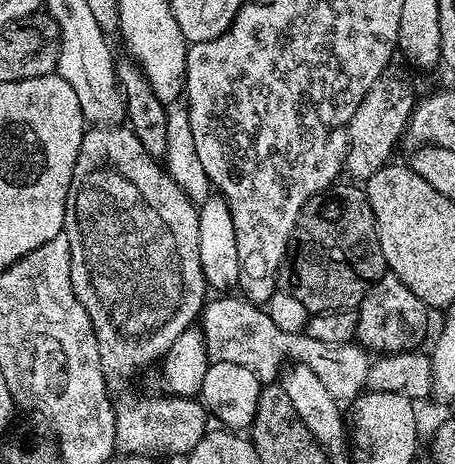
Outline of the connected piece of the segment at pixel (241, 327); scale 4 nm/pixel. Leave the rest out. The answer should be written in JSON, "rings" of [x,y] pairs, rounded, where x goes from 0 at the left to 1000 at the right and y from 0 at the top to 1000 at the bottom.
{"rings":[[[479,638],[473,651],[455,649],[440,679],[444,735],[468,778],[527,784],[527,793],[552,797],[569,823],[593,828],[613,813],[624,782],[635,776],[668,793],[686,793],[745,871],[776,869],[807,838],[818,778],[815,765],[793,744],[778,737],[712,741],[705,733],[686,733],[686,724],[668,716],[635,720],[576,670],[582,666],[574,657],[545,651],[532,638],[497,640],[505,638]]]}

